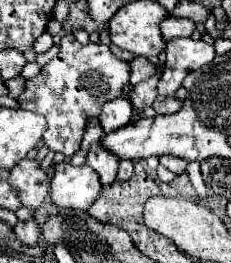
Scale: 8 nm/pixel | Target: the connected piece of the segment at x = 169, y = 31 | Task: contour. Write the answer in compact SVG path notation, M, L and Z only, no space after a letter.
M166 18L166 22L162 22L162 34L166 40L170 38L188 38L192 36L196 30L196 24L188 18Z

